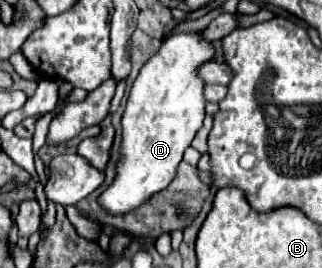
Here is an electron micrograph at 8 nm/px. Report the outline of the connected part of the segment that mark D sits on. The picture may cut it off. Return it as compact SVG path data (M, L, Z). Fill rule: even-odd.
M184 31L170 35L160 51L142 65L122 117L122 161L116 167L114 183L100 197L108 213L134 211L174 179L186 147L204 121L206 83L198 77L198 69L212 59L214 45L202 37L202 31Z

